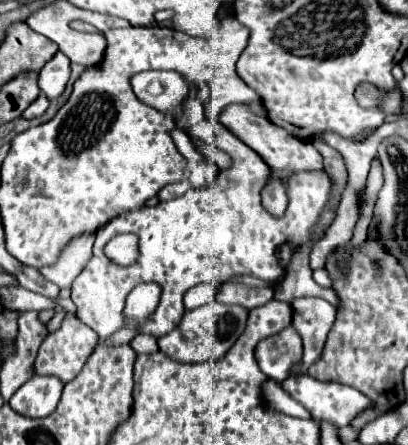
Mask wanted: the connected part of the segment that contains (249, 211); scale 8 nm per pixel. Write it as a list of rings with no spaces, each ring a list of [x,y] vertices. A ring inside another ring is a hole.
[[[201,122],[199,126],[191,128],[191,136],[197,140],[203,140],[209,146],[215,146],[223,152],[227,152],[233,158],[233,168],[231,170],[221,170],[217,180],[211,184],[211,188],[201,188],[201,190],[187,190],[183,196],[173,198],[169,202],[159,202],[153,208],[143,208],[143,210],[133,210],[131,214],[123,214],[123,218],[111,220],[107,226],[97,230],[95,246],[93,246],[93,258],[85,266],[85,270],[75,278],[71,286],[71,300],[77,306],[77,318],[85,322],[89,328],[93,328],[99,336],[109,338],[119,326],[123,326],[123,302],[125,296],[139,284],[139,282],[157,282],[163,292],[161,292],[161,302],[153,316],[141,326],[141,332],[149,332],[155,336],[165,336],[167,332],[175,330],[175,326],[183,318],[183,296],[189,288],[203,284],[203,282],[225,282],[235,276],[253,276],[265,282],[277,280],[284,274],[284,269],[280,267],[275,252],[283,242],[295,242],[303,244],[307,242],[309,230],[315,224],[315,218],[319,218],[319,210],[323,210],[323,204],[327,202],[327,194],[331,188],[331,180],[327,178],[325,172],[299,172],[289,178],[289,208],[283,218],[271,216],[263,204],[261,204],[261,190],[267,182],[269,168],[259,156],[247,148],[235,134],[231,134],[227,128],[217,128],[217,122]],[[121,232],[135,232],[139,242],[139,258],[129,264],[129,266],[119,266],[113,264],[103,248],[105,244],[115,238],[115,234]]]

